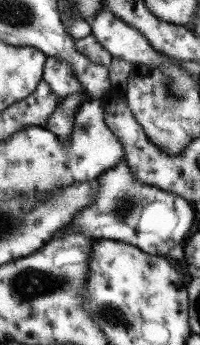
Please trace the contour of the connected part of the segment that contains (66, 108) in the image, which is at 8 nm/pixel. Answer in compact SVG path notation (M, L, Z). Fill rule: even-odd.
M84 92L72 94L61 99L56 111L49 117L44 127L56 134L61 142L68 142L70 132L74 128L76 112L82 103L88 100Z

